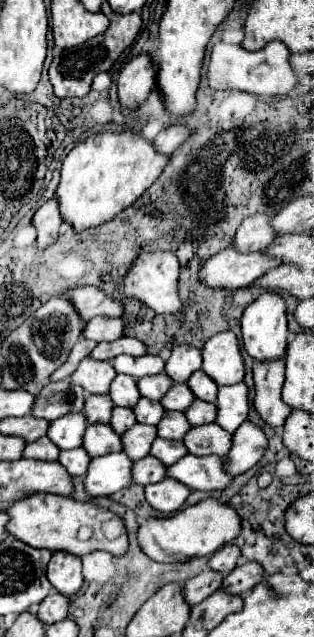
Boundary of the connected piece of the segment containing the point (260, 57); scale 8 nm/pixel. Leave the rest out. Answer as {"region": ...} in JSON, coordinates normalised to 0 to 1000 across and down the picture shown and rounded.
{"region":[[[694,66],[675,75],[662,100],[662,132],[682,141],[771,141],[815,151],[892,151],[943,138],[949,116],[930,113],[917,97],[917,75],[898,66],[860,66],[834,78],[790,82],[752,69]]]}

